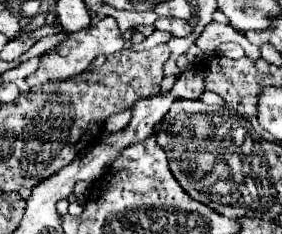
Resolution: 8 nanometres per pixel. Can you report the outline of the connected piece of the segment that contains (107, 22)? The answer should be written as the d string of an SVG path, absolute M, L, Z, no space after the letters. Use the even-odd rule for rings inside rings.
M104 17L96 25L72 33L68 41L62 41L55 48L45 51L38 71L28 75L24 81L30 87L36 87L36 85L44 85L44 83L50 83L50 81L72 79L76 75L80 75L82 71L86 71L94 57L116 53L122 47L124 47L124 41L122 41L122 33L120 33L120 29L116 25L116 19L114 17Z

